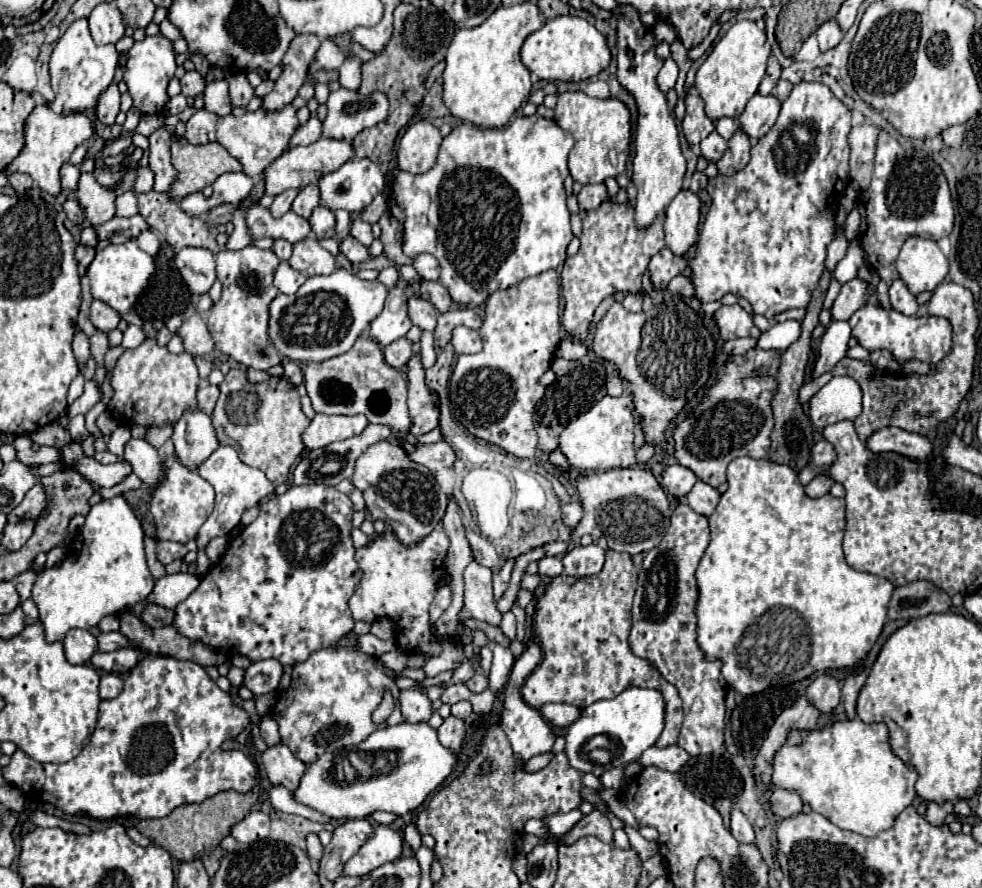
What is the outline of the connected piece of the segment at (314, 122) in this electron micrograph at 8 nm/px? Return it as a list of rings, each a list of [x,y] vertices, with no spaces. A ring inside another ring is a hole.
[[[312,98],[312,100],[308,102],[308,108],[310,108],[310,120],[308,120],[304,126],[300,126],[300,128],[296,130],[296,134],[292,136],[290,146],[312,144],[312,142],[316,142],[316,140],[320,138],[320,134],[322,134],[322,122],[320,122],[318,116],[316,116],[316,110],[318,110],[316,98]]]

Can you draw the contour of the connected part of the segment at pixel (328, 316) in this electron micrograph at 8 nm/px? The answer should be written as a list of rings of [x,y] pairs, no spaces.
[[[336,268],[328,276],[312,276],[300,286],[296,294],[292,296],[278,294],[272,300],[272,306],[268,306],[268,312],[270,312],[268,340],[276,346],[280,356],[290,358],[290,360],[300,360],[300,362],[322,362],[332,356],[344,354],[352,348],[352,344],[362,334],[362,330],[370,326],[370,322],[380,314],[380,310],[384,308],[386,294],[388,290],[382,282],[360,280],[356,274],[348,272],[346,268]]]

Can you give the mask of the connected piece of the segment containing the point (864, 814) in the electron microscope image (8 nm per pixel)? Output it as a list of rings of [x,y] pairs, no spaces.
[[[854,718],[836,720],[830,726],[814,730],[790,730],[788,740],[774,754],[772,770],[772,784],[776,788],[800,794],[802,802],[808,804],[812,812],[822,814],[842,830],[852,830],[862,836],[876,836],[878,832],[888,830],[898,814],[916,798],[916,772],[890,750],[888,726],[884,722],[866,724],[860,718]]]

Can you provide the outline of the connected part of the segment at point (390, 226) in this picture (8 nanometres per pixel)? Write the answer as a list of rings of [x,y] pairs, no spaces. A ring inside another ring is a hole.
[[[386,210],[380,218],[380,226],[382,226],[382,244],[384,244],[384,254],[396,264],[396,266],[404,266],[404,264],[412,264],[412,260],[402,252],[402,226],[400,222],[396,222],[396,218],[390,216],[390,212]]]

